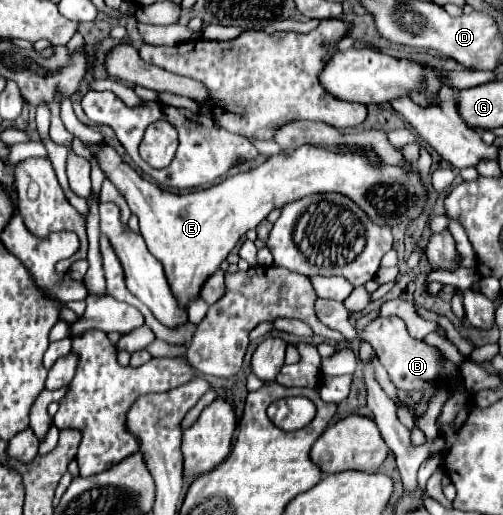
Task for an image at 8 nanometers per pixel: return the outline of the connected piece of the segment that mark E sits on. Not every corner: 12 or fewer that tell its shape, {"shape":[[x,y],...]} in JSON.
{"shape":[[109,145],[89,149],[139,217],[183,309],[237,241],[309,193],[353,197],[389,227],[425,187],[385,165],[307,145],[183,195]]}

